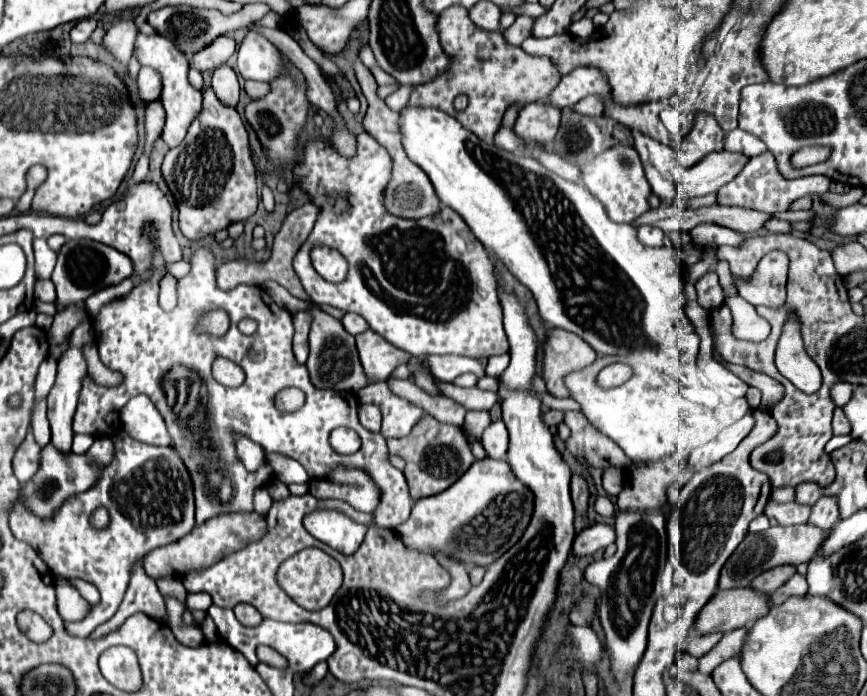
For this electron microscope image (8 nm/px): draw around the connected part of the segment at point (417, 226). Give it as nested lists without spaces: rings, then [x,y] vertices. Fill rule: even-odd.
[[[368,132],[358,134],[358,154],[352,160],[342,160],[342,156],[334,152],[328,140],[306,142],[304,160],[298,162],[292,172],[294,180],[300,182],[302,188],[312,196],[312,202],[320,206],[320,216],[312,234],[294,256],[294,272],[298,274],[304,292],[312,302],[360,314],[374,332],[384,336],[396,348],[402,348],[418,358],[426,354],[490,358],[510,350],[506,332],[502,328],[498,290],[486,248],[472,234],[464,218],[448,206],[432,216],[418,220],[408,220],[386,212],[384,198],[386,186],[392,178],[392,158],[386,148],[382,148]],[[316,244],[326,244],[346,256],[350,268],[344,284],[326,282],[314,270],[310,262],[310,248]]]

